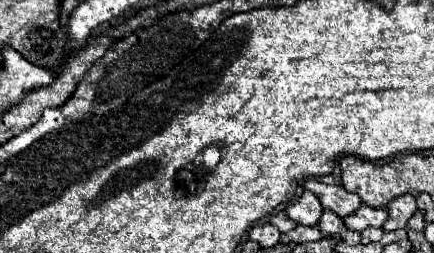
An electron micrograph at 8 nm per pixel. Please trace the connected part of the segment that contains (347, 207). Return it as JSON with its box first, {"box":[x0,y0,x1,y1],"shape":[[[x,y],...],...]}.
{"box":[305,179,361,217],"shape":[[[309,179],[309,181],[305,181],[305,189],[313,191],[313,193],[319,197],[323,209],[331,209],[331,211],[335,211],[339,217],[351,215],[351,213],[357,211],[357,207],[361,205],[359,195],[345,191],[341,185],[325,185],[325,183],[321,183],[321,181]]]}

